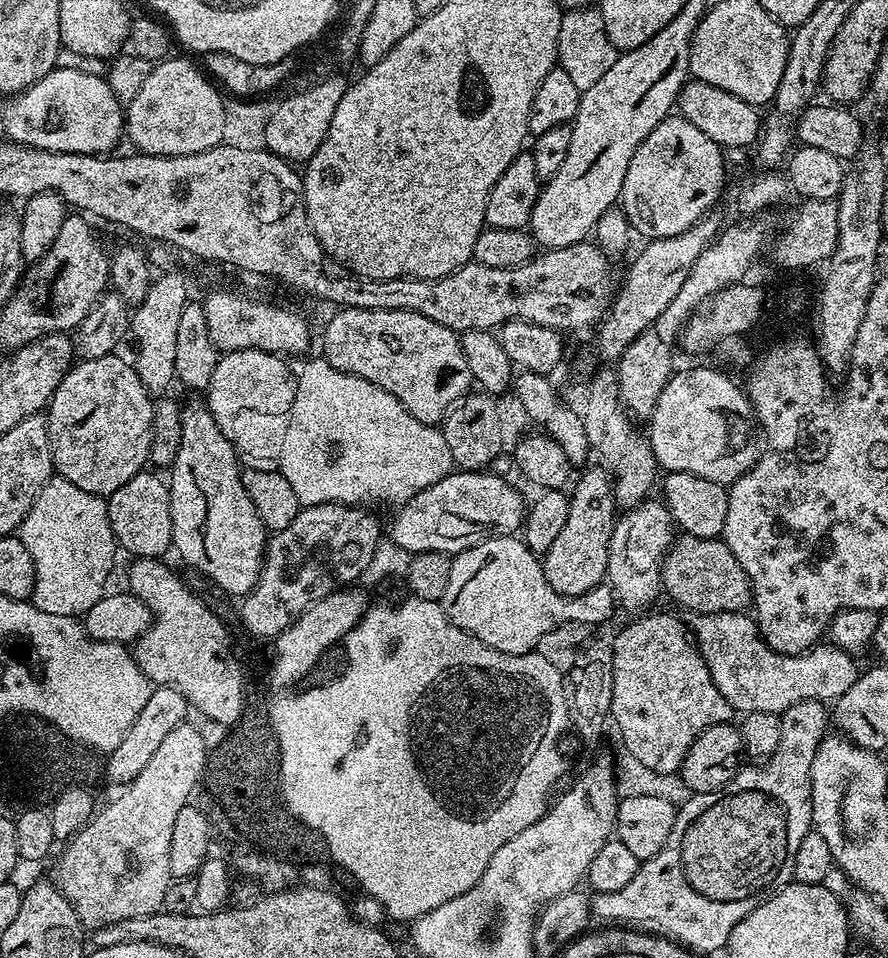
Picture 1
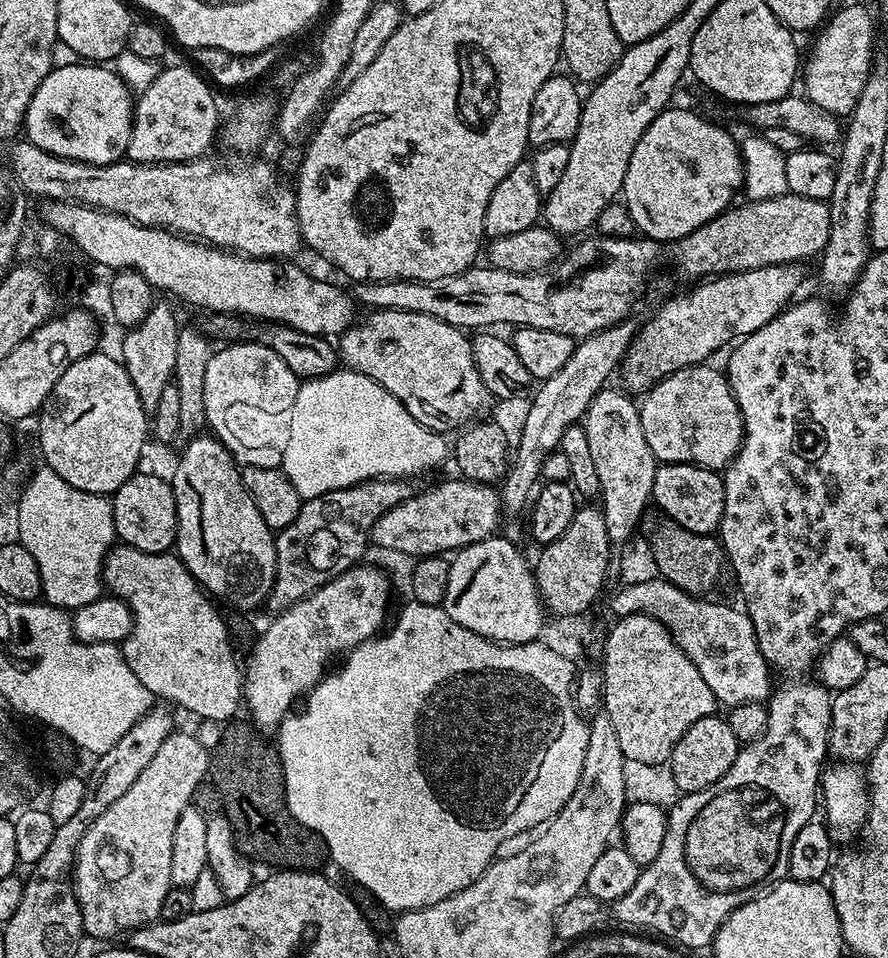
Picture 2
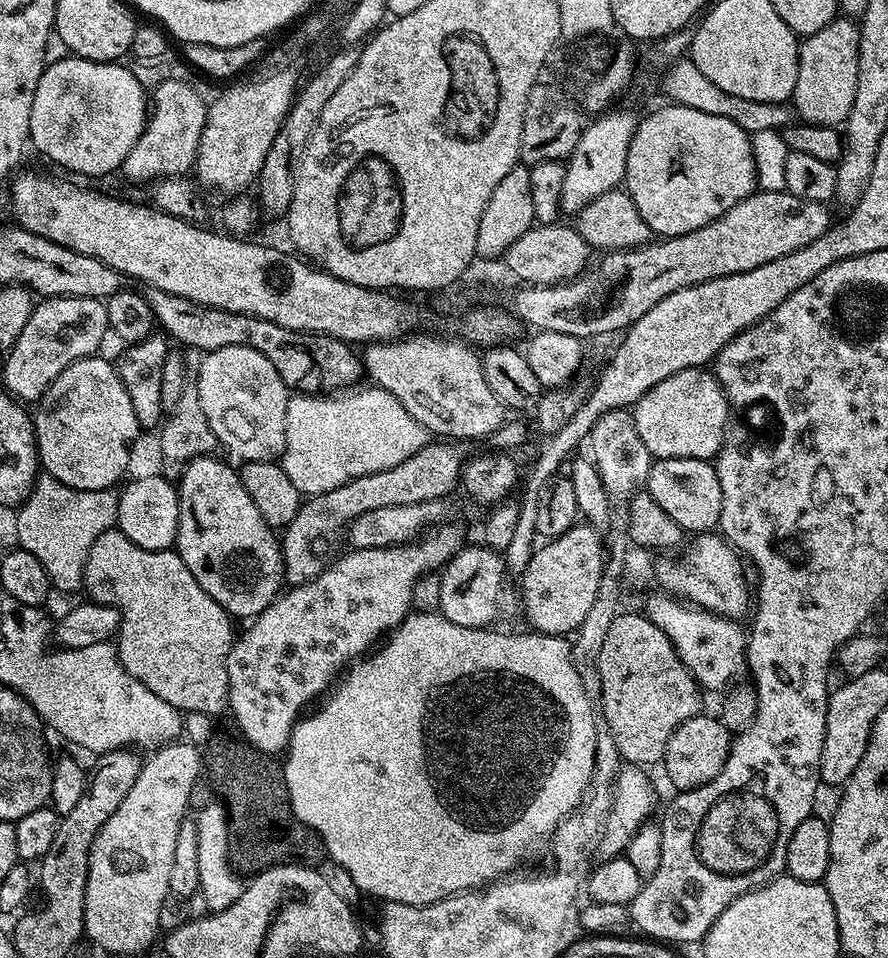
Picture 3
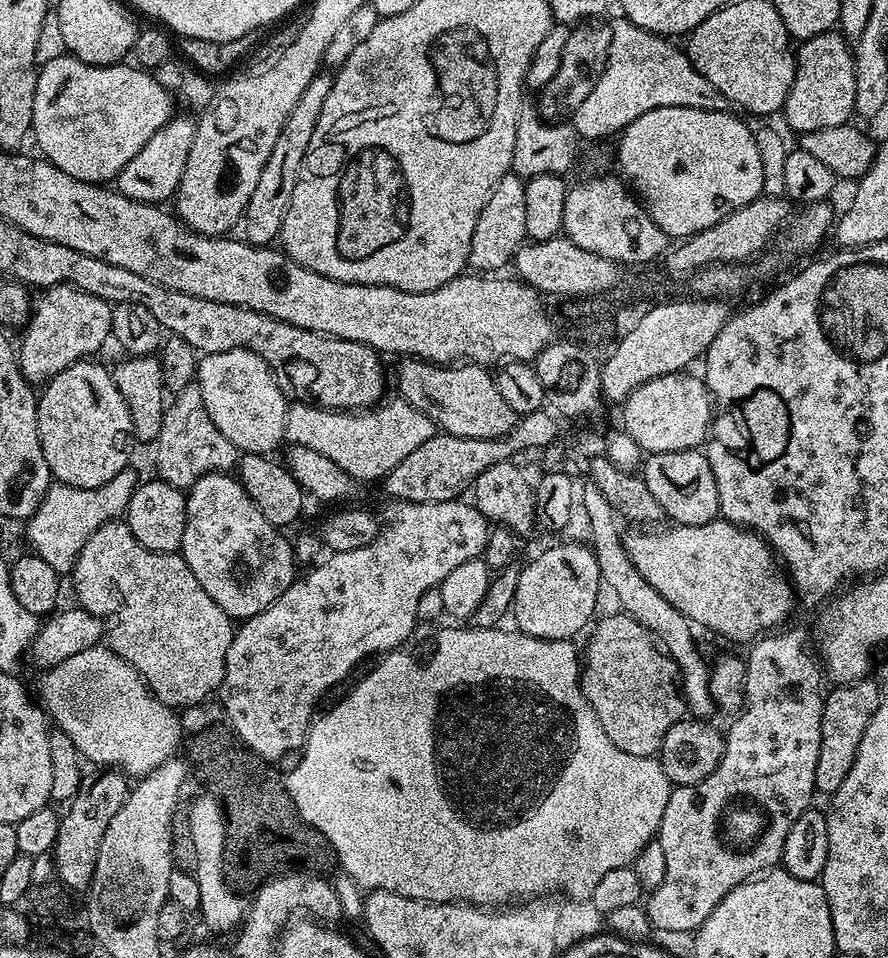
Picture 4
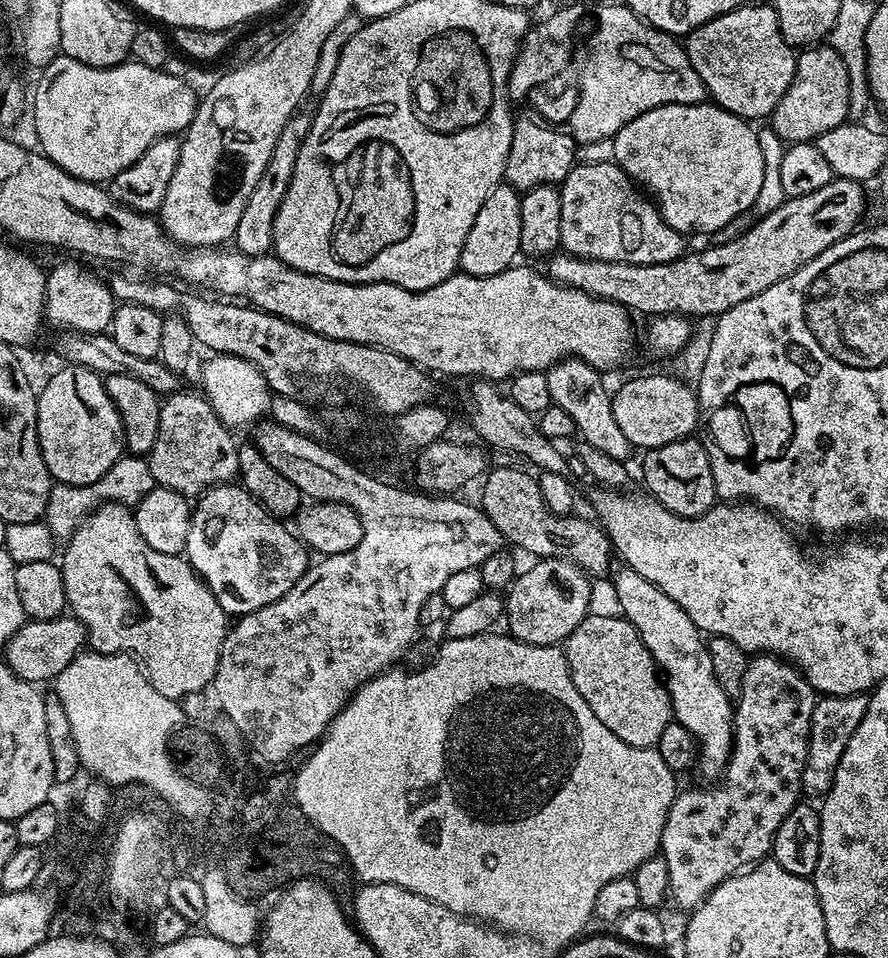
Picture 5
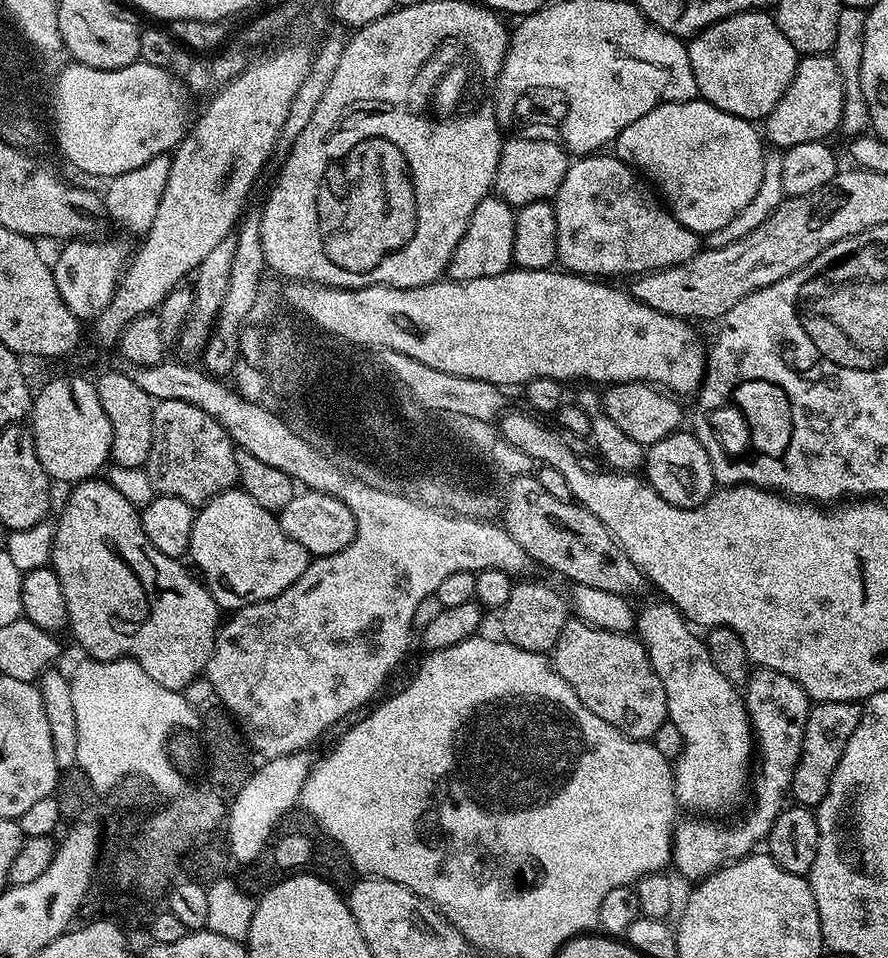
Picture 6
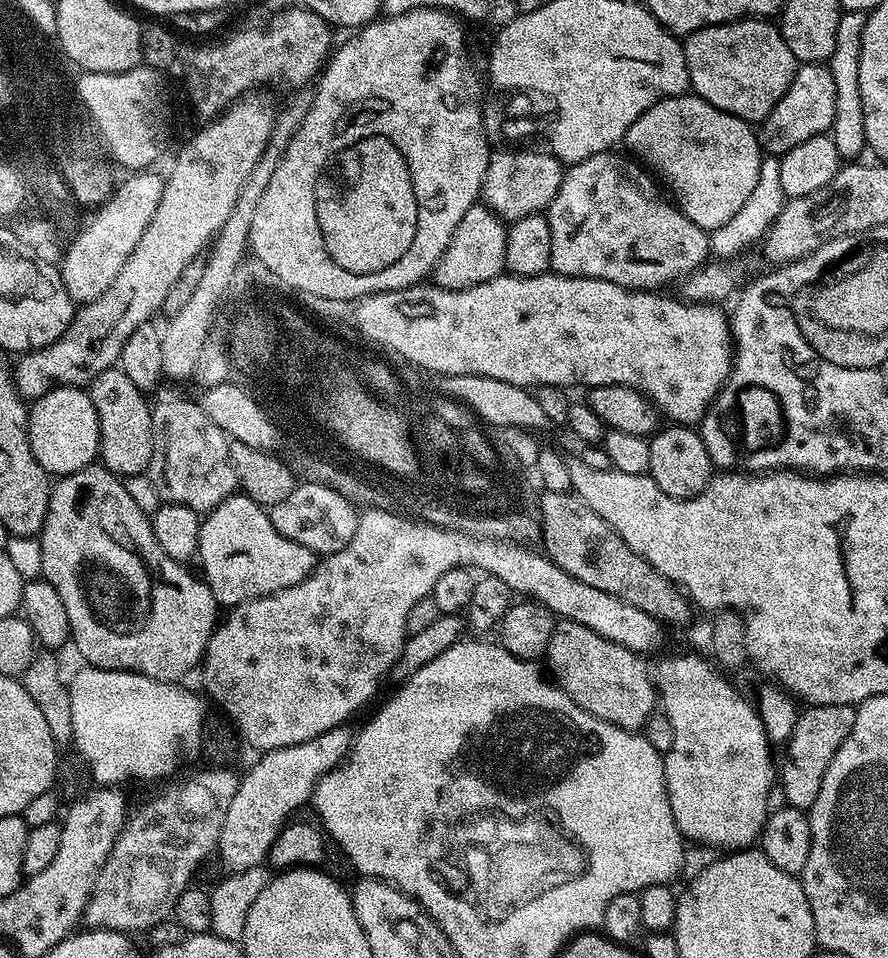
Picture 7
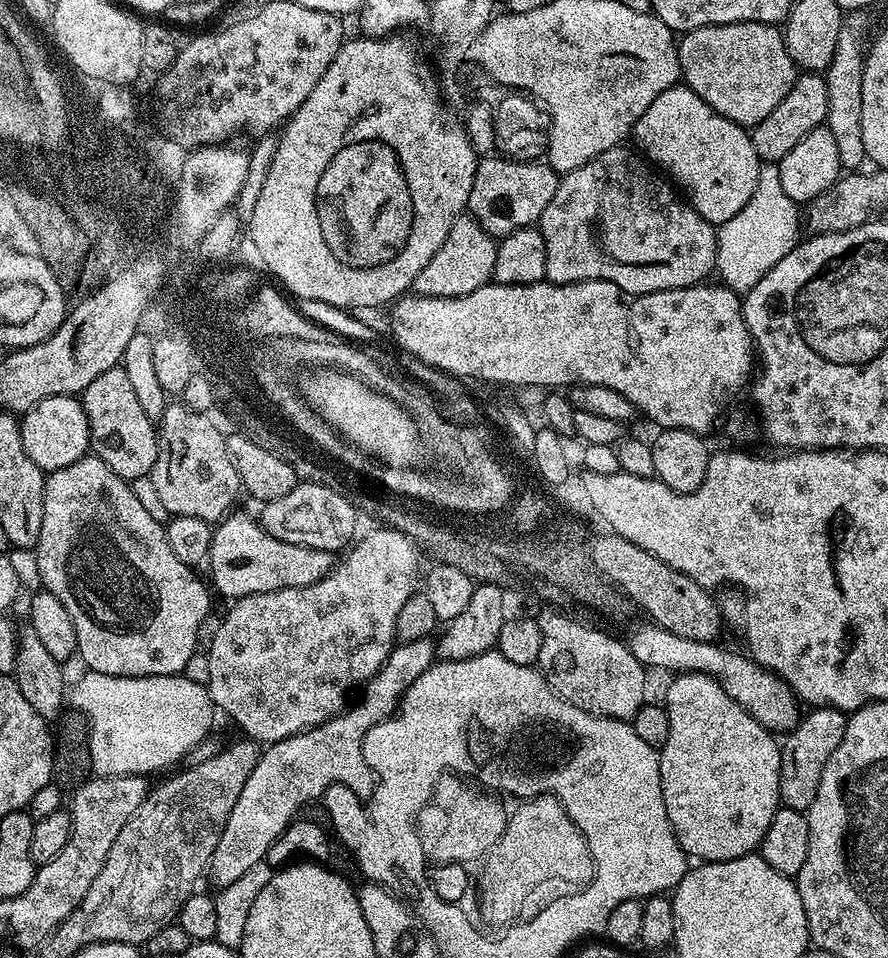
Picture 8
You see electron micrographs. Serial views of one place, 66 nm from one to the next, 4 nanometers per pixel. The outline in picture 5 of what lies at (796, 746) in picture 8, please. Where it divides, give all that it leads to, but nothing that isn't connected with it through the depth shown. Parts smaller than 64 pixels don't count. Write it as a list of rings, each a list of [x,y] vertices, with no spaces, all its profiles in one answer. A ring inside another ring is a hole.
[[[864,694],[859,696],[821,695],[817,699],[810,726],[810,750],[806,760],[806,770],[802,772],[802,792],[805,797],[823,798],[832,789],[838,762],[842,762],[842,754],[854,730],[858,730],[858,722],[862,722],[867,709],[868,696]]]

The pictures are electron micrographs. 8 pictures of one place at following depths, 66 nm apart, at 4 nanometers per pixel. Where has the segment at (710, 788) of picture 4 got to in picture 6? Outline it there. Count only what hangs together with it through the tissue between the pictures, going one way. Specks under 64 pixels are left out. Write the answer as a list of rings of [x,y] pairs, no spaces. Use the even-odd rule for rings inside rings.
[[[756,668],[749,675],[746,687],[742,692],[744,706],[748,709],[748,721],[752,723],[754,737],[754,752],[758,757],[758,767],[754,772],[754,779],[750,784],[750,800],[752,805],[744,812],[744,820],[736,820],[733,824],[723,824],[720,818],[684,818],[677,823],[675,832],[672,833],[672,859],[674,868],[677,868],[686,879],[691,882],[699,882],[709,876],[717,868],[732,863],[733,860],[741,860],[743,856],[753,855],[756,848],[767,841],[770,834],[770,826],[778,818],[778,814],[784,811],[786,801],[792,791],[792,779],[794,770],[798,766],[798,758],[802,754],[802,738],[806,730],[806,718],[810,701],[806,690],[794,682],[794,678],[786,678],[786,674],[778,674],[773,668]]]

